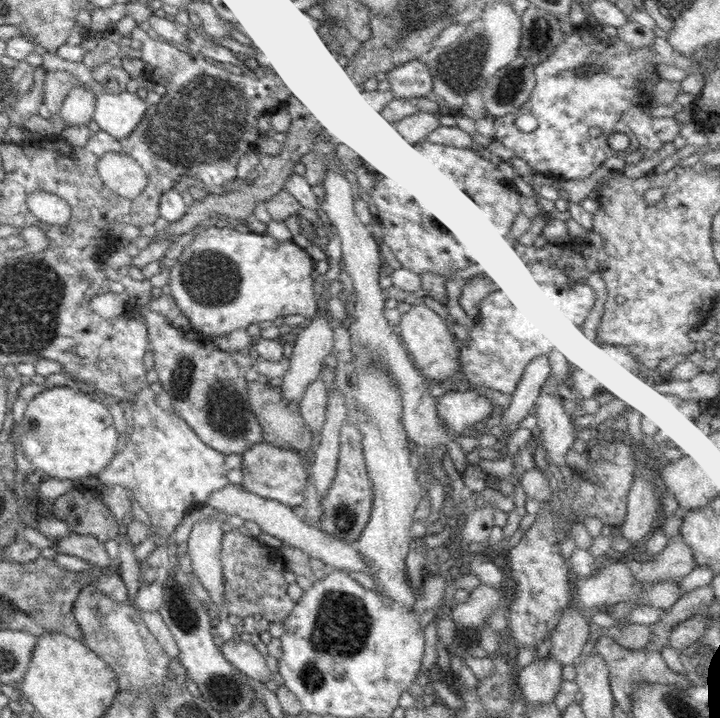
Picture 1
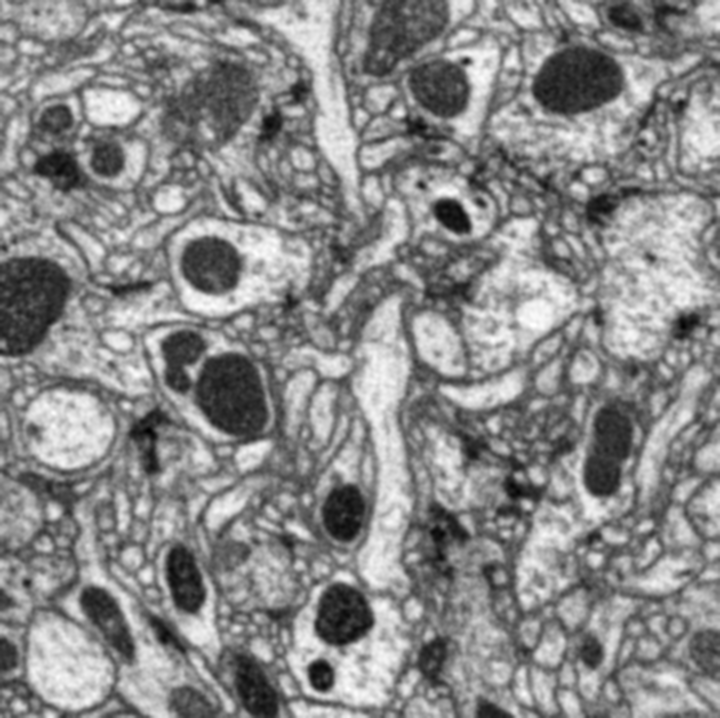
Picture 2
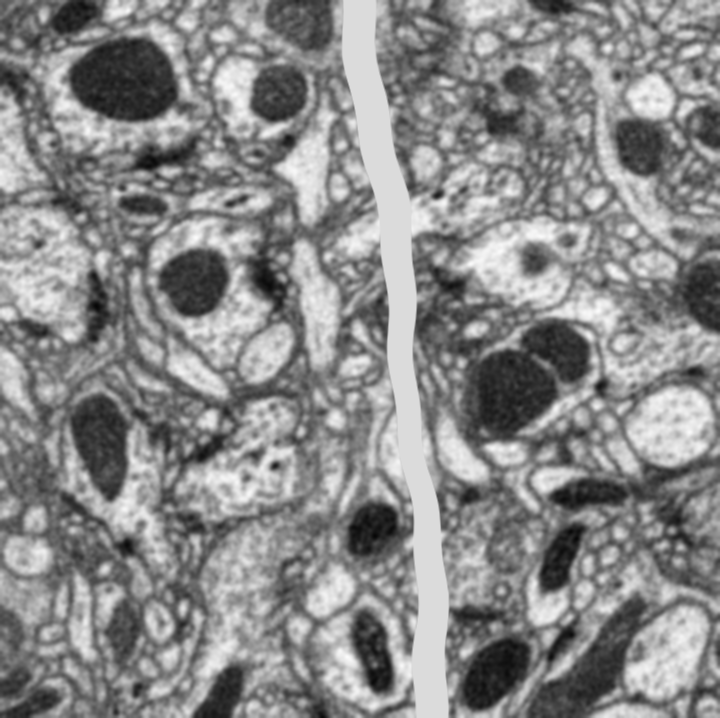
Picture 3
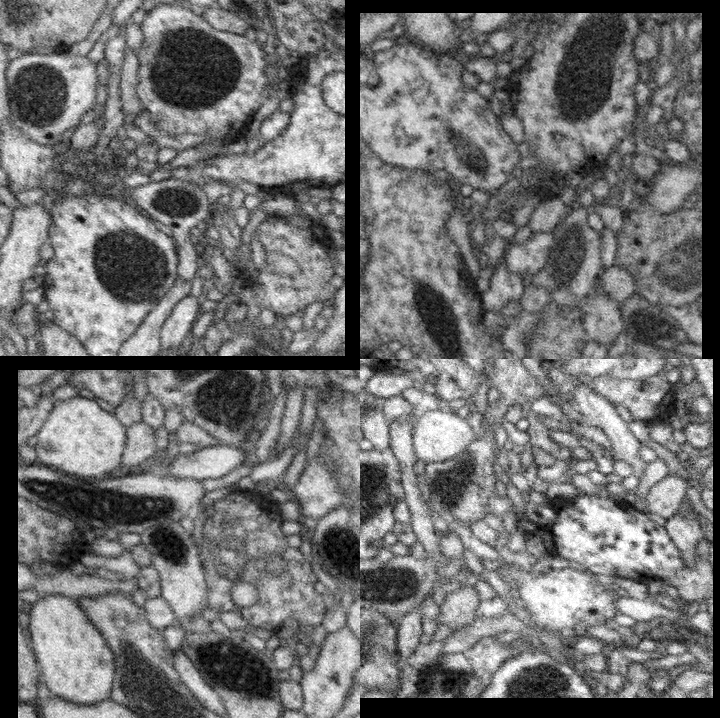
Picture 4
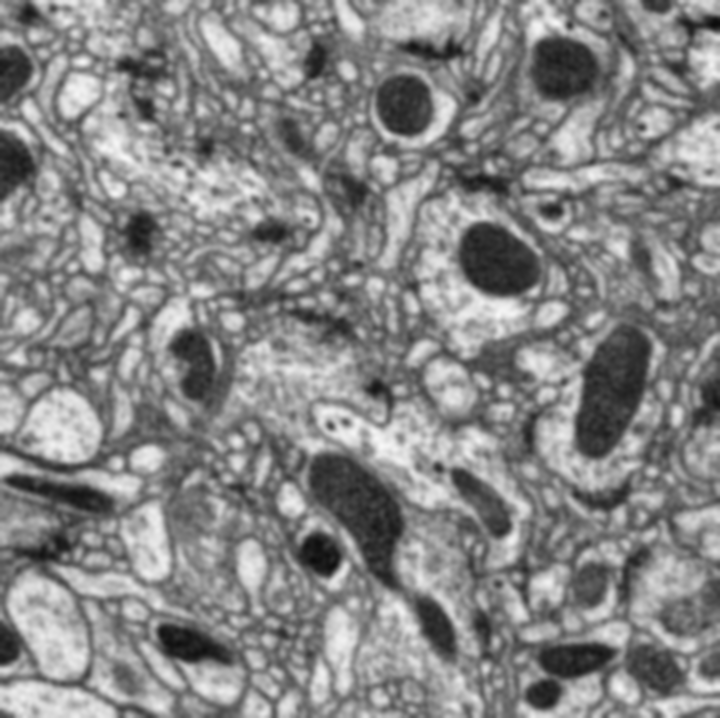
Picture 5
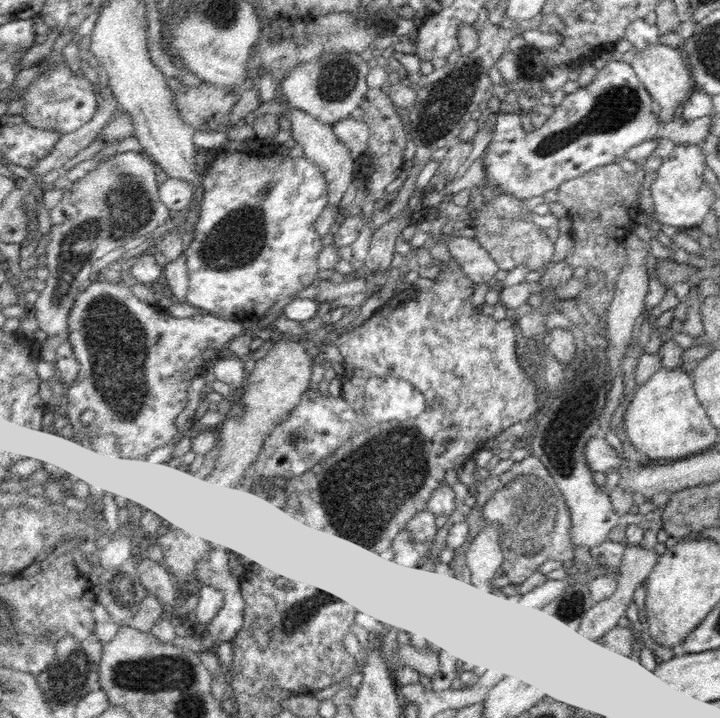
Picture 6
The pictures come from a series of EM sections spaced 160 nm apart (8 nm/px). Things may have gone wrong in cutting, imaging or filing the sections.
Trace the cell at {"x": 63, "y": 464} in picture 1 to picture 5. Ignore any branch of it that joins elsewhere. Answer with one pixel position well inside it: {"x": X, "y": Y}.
{"x": 61, "y": 427}

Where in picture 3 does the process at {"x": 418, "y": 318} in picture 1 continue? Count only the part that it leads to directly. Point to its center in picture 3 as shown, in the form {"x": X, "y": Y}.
{"x": 264, "y": 361}

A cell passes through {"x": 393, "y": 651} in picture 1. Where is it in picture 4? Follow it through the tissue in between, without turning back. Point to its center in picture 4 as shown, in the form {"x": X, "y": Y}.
{"x": 324, "y": 688}

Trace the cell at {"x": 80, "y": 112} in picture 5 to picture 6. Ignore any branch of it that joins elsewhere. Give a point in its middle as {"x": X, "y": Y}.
{"x": 663, "y": 69}

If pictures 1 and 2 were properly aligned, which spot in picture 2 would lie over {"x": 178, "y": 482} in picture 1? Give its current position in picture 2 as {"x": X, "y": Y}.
{"x": 188, "y": 472}

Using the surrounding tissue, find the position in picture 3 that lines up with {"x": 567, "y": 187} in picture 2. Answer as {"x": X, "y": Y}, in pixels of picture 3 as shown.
{"x": 132, "y": 189}

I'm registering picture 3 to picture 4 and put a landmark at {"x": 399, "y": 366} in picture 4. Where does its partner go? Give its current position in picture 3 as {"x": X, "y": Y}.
{"x": 697, "y": 24}

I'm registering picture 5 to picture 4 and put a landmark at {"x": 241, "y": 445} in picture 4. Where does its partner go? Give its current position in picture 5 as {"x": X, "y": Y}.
{"x": 223, "y": 434}

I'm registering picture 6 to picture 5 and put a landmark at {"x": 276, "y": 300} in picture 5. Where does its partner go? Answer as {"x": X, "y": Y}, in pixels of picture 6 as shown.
{"x": 453, "y": 278}

